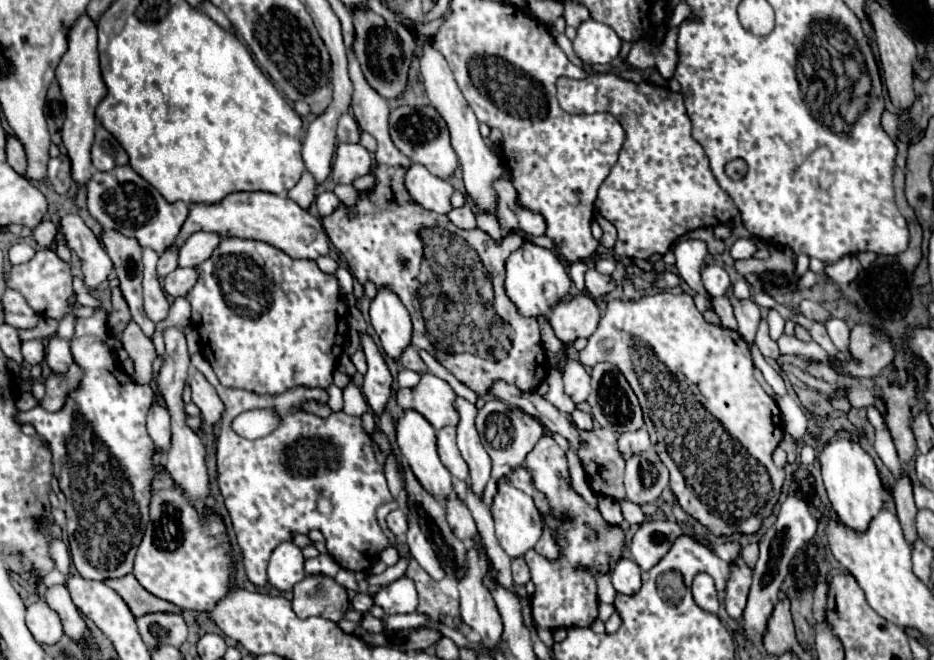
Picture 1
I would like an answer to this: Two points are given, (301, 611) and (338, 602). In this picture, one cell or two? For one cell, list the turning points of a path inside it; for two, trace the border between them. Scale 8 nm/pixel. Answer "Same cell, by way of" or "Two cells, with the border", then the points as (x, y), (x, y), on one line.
Same cell, by way of (320, 601)

